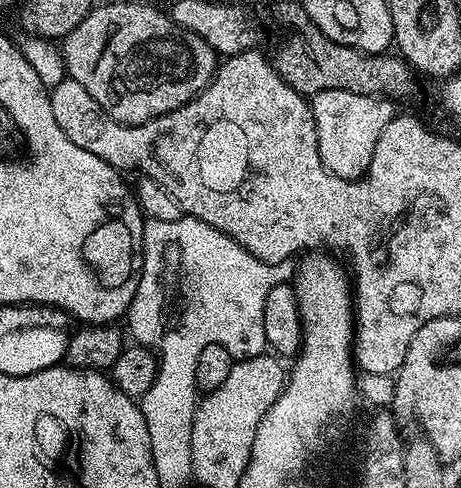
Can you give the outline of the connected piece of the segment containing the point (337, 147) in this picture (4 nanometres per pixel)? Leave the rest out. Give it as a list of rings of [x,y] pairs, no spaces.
[[[324,90],[316,94],[309,105],[314,115],[320,158],[329,162],[334,173],[345,180],[358,180],[366,175],[380,134],[384,134],[384,126],[396,115],[395,101],[352,94],[348,90]]]

